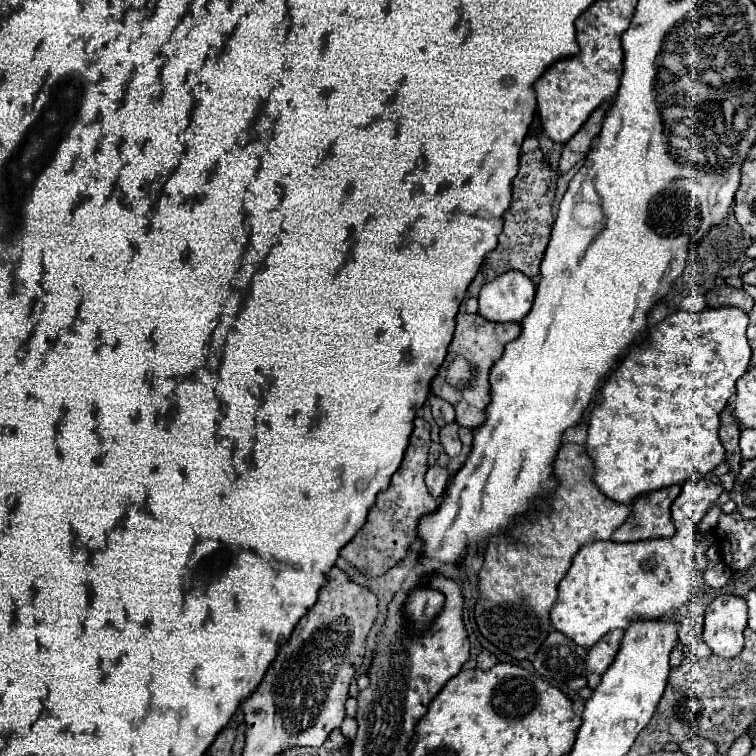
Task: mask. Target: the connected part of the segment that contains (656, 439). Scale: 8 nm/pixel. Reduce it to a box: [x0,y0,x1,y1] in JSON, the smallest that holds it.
[586,307,750,505]

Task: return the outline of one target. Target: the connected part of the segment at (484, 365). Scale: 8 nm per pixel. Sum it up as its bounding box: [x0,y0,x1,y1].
[432,313,520,429]

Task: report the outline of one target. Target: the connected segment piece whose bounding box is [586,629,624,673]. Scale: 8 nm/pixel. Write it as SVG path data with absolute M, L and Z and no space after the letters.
M616 629L612 633L608 633L604 639L600 639L600 643L596 643L588 651L586 671L590 671L590 673L604 673L612 665L612 661L616 659L616 653L620 651L622 637L624 637L624 631Z

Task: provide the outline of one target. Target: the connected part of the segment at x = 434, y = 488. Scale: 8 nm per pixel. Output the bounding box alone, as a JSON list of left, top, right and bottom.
[426,465,450,499]

